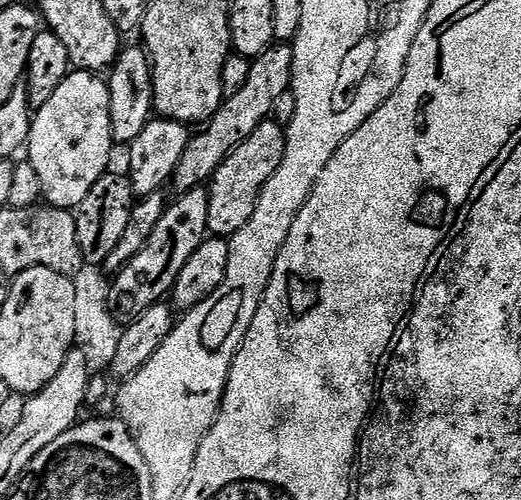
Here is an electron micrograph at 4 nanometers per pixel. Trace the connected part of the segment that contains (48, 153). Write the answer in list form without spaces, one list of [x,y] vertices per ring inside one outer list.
[[[70,72],[64,83],[56,87],[52,99],[33,114],[30,126],[28,160],[32,167],[36,167],[36,175],[40,175],[43,198],[55,209],[77,210],[84,203],[88,191],[92,191],[92,187],[96,187],[98,180],[111,168],[110,152],[113,149],[116,149],[116,142],[112,135],[109,84],[97,73]]]

